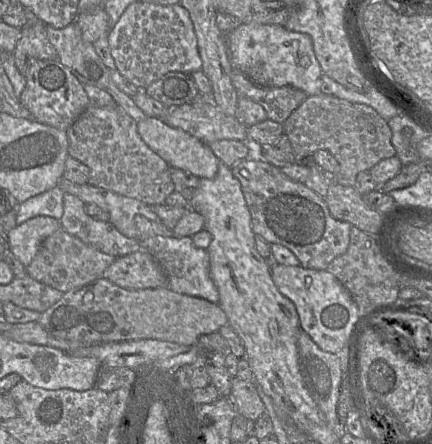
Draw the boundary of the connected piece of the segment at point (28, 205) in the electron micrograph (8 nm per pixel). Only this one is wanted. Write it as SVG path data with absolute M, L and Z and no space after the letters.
M57 185L22 202L16 225L36 216L50 216L60 221L64 213L64 194L65 192Z

